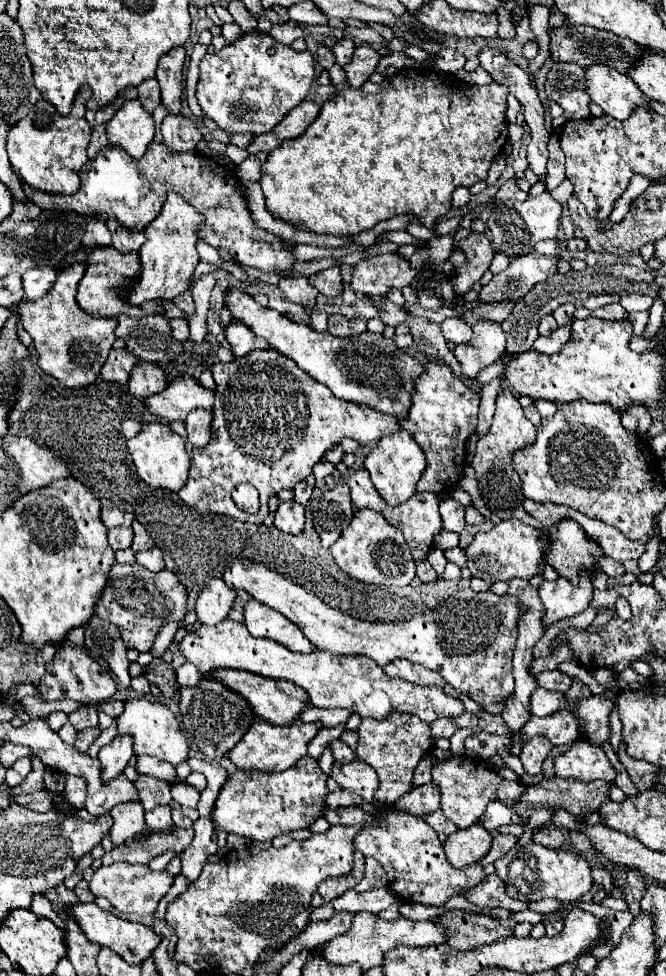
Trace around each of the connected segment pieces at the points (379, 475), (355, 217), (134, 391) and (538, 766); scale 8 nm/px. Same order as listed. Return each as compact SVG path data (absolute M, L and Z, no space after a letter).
M400 430L392 436L382 438L376 444L376 448L368 454L364 466L370 472L372 484L376 486L382 500L390 506L398 506L398 504L406 502L416 492L414 486L424 470L424 456L422 456L422 450L418 448L418 444L414 444L414 438L406 430Z
M414 68L400 70L396 76L384 78L382 84L374 84L374 82L368 80L362 88L340 90L336 96L328 98L322 104L322 110L318 114L318 118L306 128L306 132L302 136L298 136L294 140L284 140L282 146L278 146L274 152L270 152L266 162L262 162L260 184L262 184L262 190L264 190L266 206L273 217L292 224L298 229L312 232L312 234L352 236L352 234L360 234L364 230L370 230L372 226L376 226L382 220L388 220L392 216L406 214L406 212L416 214L426 228L434 228L438 216L446 216L450 212L452 190L456 186L470 188L474 182L486 180L488 168L490 168L494 156L498 156L498 152L508 142L508 122L506 122L506 116L504 116L506 96L508 96L506 88L502 88L502 84L498 84L498 82L492 82L488 86L472 86L472 84L462 82L456 76L444 76L444 74L438 74L434 70L420 72L420 70L414 70Z
M142 362L138 364L132 374L130 374L130 382L128 382L128 390L134 398L146 400L158 392L162 392L168 386L166 376L162 372L162 368L158 364L152 362Z
M534 736L532 740L528 740L518 756L524 766L524 772L528 776L538 776L542 772L542 762L546 760L550 750L552 750L552 742L544 736Z

